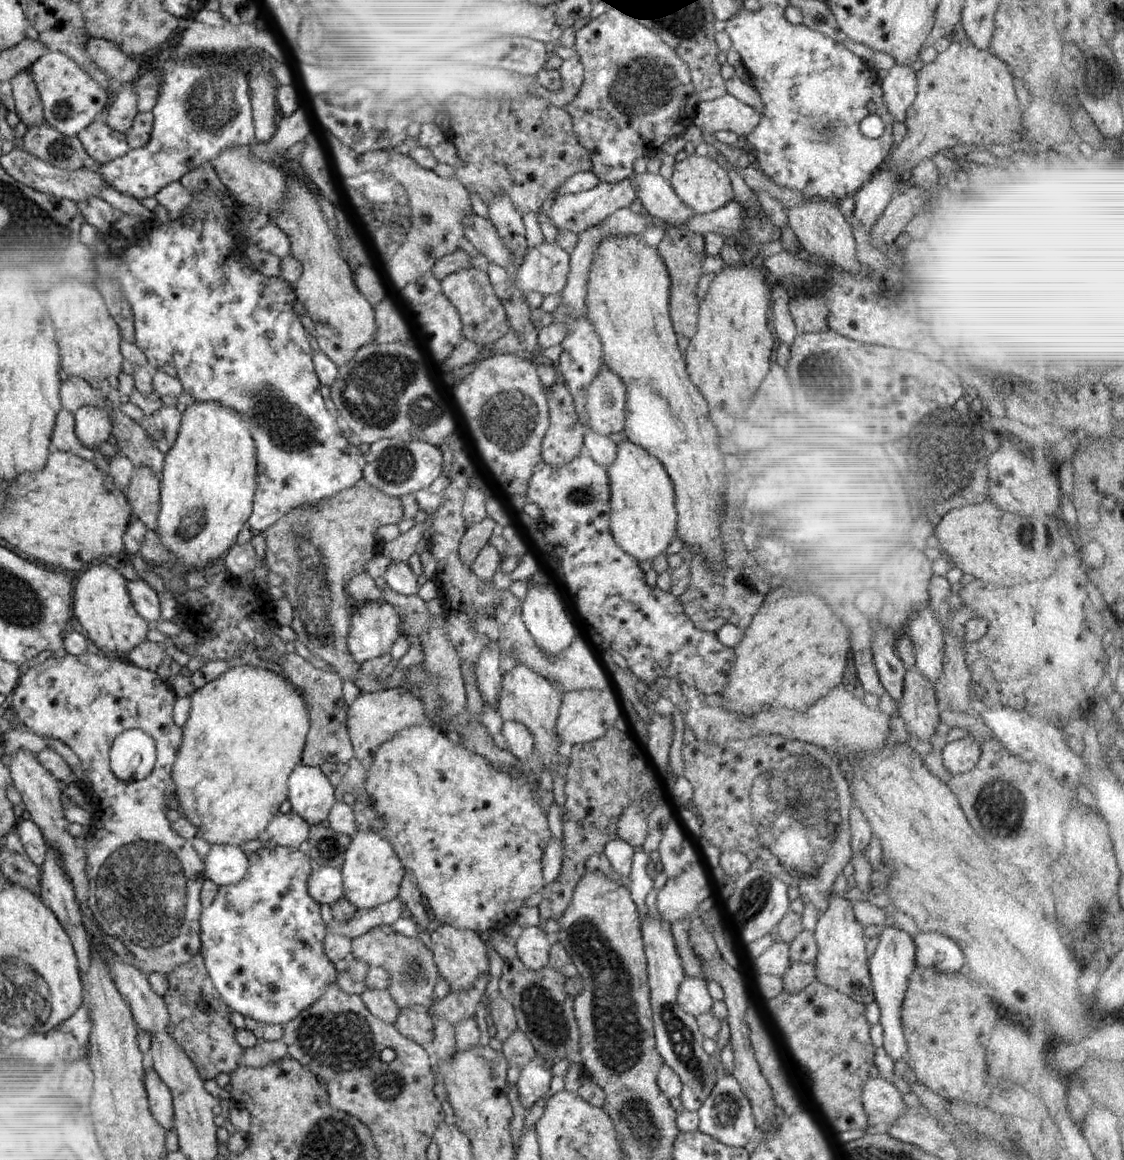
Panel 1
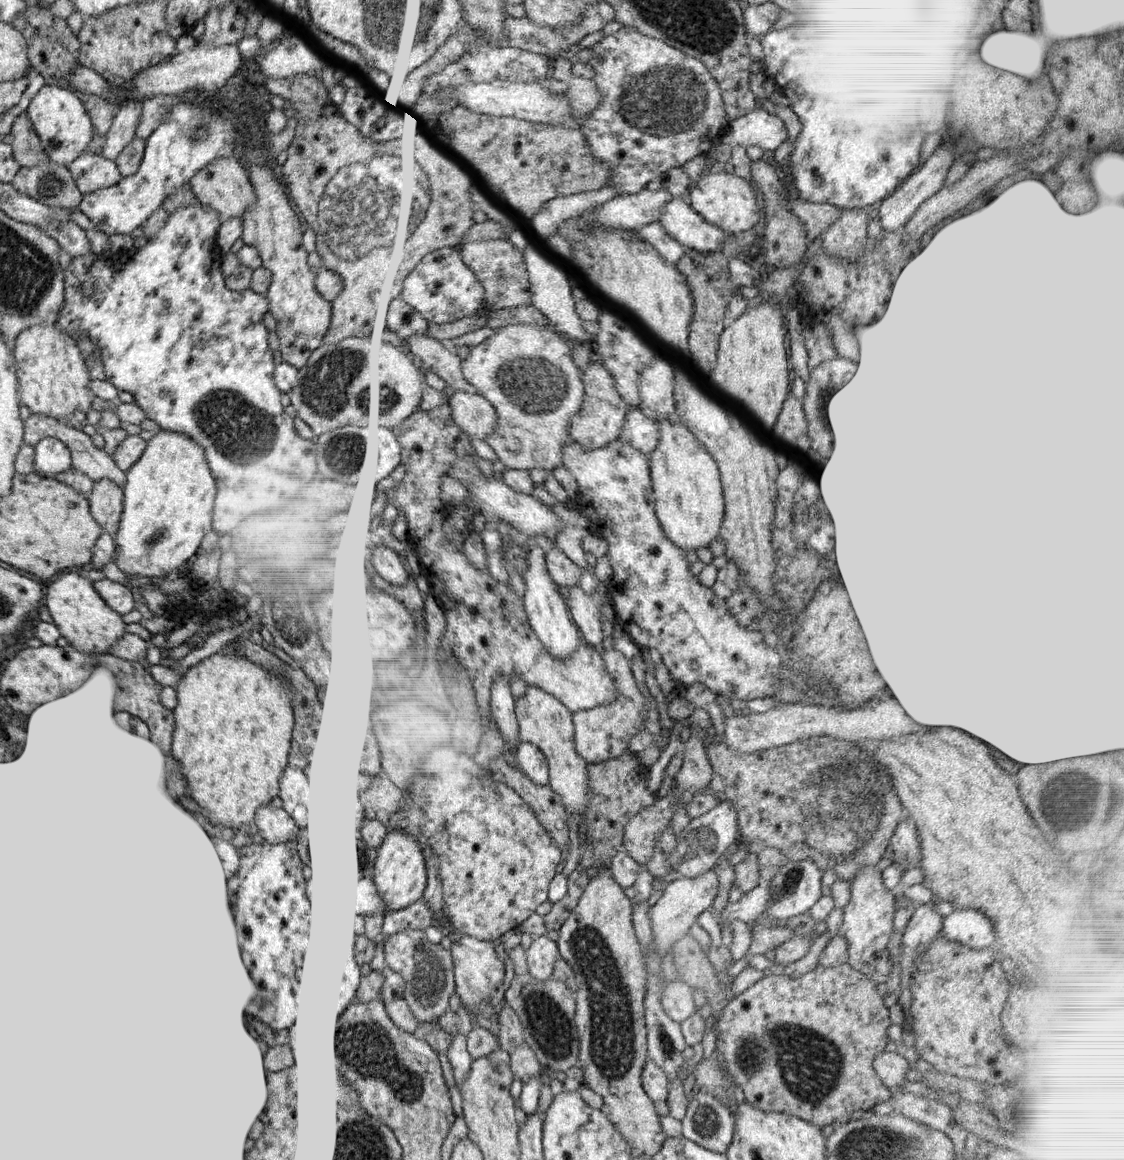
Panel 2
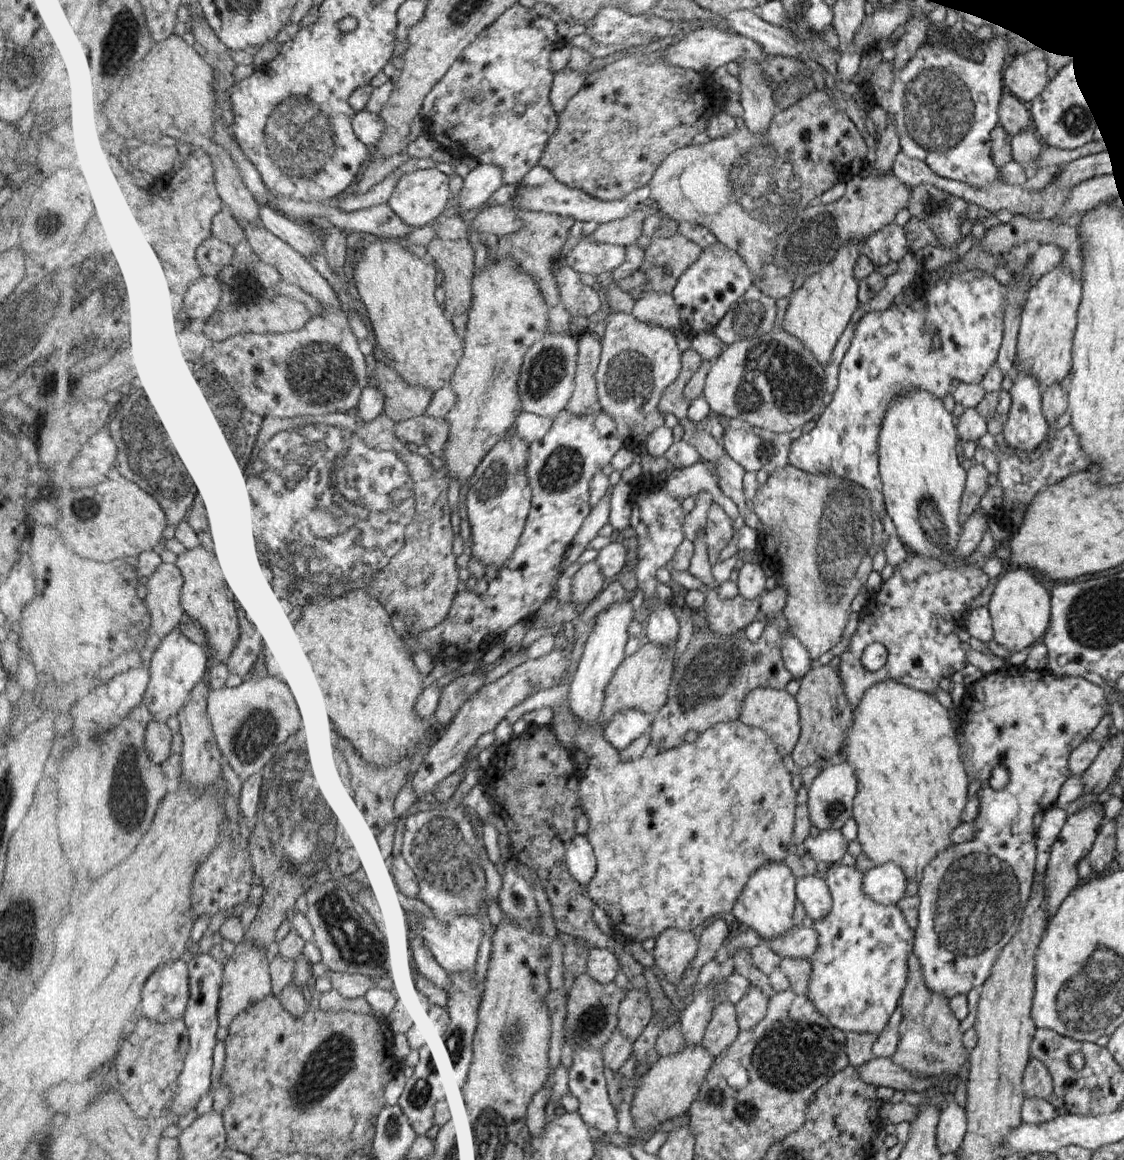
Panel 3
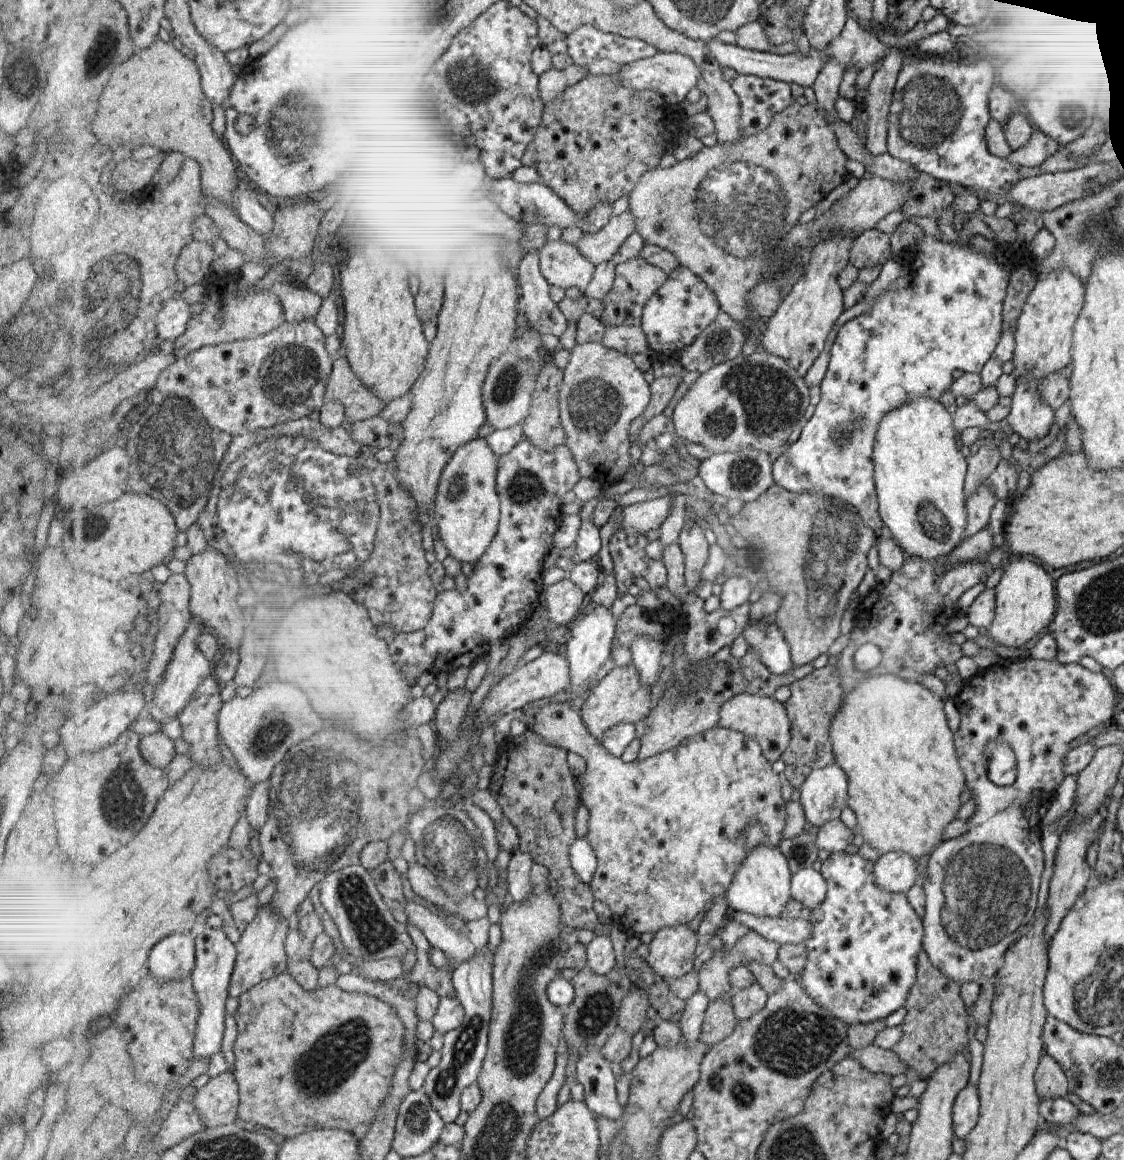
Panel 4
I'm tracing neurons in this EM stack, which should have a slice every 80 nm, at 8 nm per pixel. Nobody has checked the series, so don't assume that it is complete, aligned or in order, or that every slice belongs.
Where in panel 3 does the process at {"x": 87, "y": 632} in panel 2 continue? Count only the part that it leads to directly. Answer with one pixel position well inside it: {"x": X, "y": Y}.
{"x": 1018, "y": 610}

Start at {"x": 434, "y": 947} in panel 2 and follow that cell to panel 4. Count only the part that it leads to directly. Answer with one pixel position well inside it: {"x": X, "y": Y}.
{"x": 713, "y": 979}

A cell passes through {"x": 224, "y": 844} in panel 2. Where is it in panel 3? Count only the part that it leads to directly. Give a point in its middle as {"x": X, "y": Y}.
{"x": 886, "y": 885}

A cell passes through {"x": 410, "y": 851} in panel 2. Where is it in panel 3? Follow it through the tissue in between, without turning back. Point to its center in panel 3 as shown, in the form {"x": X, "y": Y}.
{"x": 767, "y": 904}

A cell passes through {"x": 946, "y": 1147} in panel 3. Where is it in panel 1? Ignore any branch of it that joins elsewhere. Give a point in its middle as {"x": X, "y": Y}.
{"x": 161, "y": 1100}

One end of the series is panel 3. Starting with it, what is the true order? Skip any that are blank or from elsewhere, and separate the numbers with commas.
3, 4, 1, 2

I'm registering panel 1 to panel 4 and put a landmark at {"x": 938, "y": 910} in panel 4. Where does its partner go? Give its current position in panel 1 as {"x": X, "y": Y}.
{"x": 190, "y": 907}

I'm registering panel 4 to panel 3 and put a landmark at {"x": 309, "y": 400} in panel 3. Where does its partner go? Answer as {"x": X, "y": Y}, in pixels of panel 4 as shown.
{"x": 274, "y": 405}

